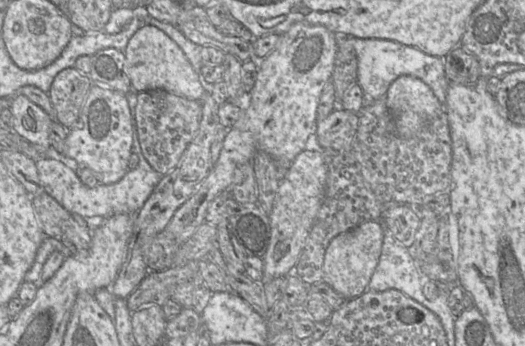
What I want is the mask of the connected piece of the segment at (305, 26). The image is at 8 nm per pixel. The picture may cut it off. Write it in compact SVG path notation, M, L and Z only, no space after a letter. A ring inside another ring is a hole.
M297 22L294 23L287 32L281 35L279 42L277 43L274 50L272 50L265 58L258 59L259 61L257 61L257 77L255 80L255 84L252 90L250 91L250 103L248 108L246 110L241 111L239 119L234 123L234 125L230 128L228 134L225 136L218 160L214 163L208 175L201 182L197 190L175 211L174 215L172 216L171 220L165 228L166 230L172 233L178 244L181 245L184 242L186 242L192 236L195 230L203 222L205 222L205 214L211 201L222 191L230 190L233 184L235 169L238 168L238 166L241 166L245 163L252 162L253 157L258 151L265 152L269 154L272 158L286 158L287 160L292 162L294 158L304 150L309 135L314 133L316 129L317 108L319 104L319 98L326 83L329 82L332 78L337 50L338 36L335 33L333 33L332 31L330 31L322 25L309 24L306 22Z

